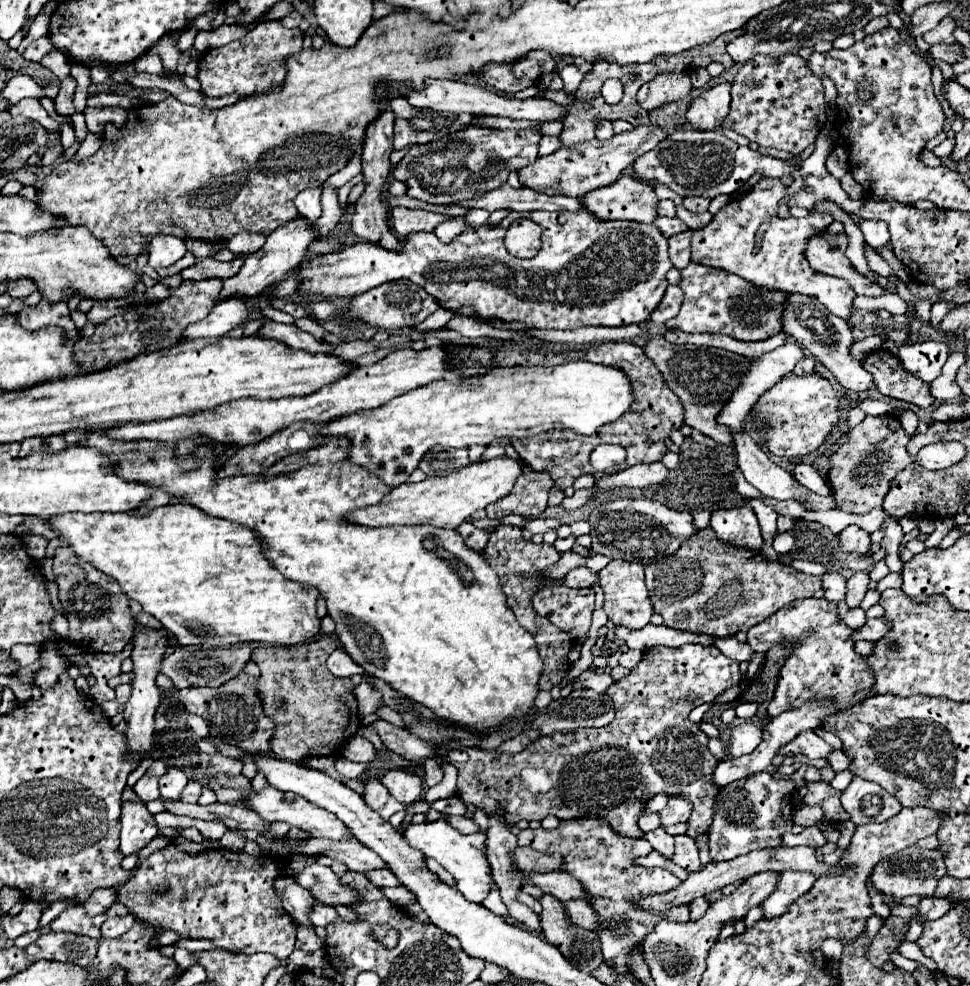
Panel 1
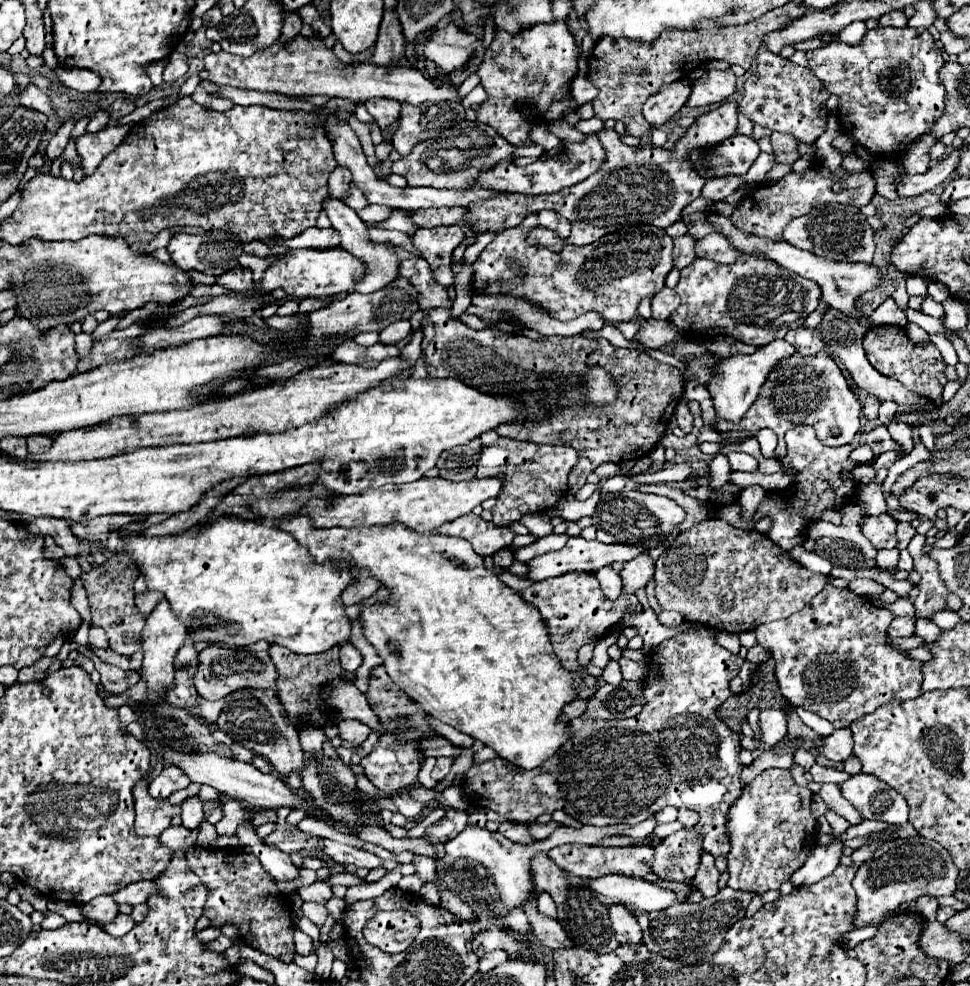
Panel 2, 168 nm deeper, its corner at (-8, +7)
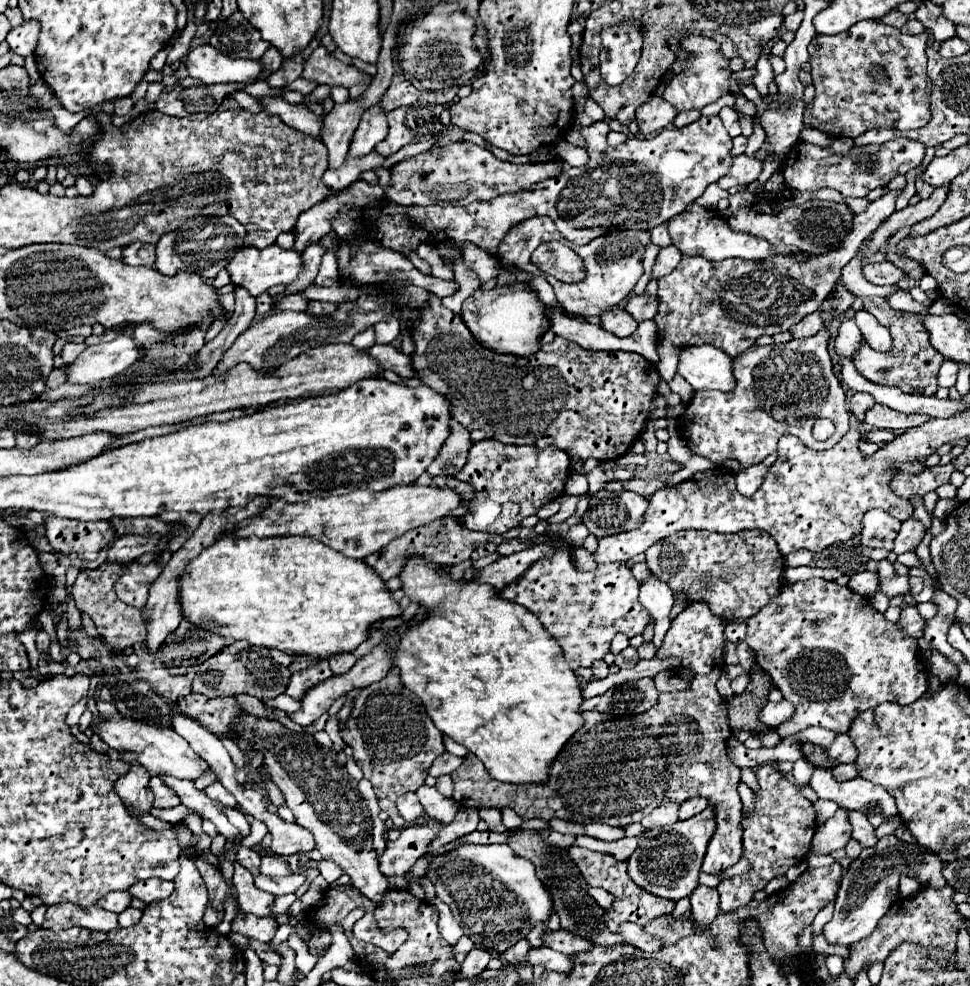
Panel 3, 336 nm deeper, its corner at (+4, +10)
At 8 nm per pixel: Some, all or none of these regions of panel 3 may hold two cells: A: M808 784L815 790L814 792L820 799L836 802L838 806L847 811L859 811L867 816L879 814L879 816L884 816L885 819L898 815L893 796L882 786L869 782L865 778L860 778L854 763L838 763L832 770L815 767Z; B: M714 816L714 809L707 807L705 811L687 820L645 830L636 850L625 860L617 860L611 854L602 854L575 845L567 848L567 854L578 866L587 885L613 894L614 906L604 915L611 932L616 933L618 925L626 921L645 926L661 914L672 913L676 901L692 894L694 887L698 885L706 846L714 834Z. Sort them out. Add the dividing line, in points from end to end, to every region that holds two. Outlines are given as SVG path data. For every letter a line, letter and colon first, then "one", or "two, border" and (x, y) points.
A: two, border (831, 770), (830, 772), (837, 780), (851, 779), (857, 775)
B: two, border (628, 859), (628, 875), (639, 886), (650, 893), (675, 901)

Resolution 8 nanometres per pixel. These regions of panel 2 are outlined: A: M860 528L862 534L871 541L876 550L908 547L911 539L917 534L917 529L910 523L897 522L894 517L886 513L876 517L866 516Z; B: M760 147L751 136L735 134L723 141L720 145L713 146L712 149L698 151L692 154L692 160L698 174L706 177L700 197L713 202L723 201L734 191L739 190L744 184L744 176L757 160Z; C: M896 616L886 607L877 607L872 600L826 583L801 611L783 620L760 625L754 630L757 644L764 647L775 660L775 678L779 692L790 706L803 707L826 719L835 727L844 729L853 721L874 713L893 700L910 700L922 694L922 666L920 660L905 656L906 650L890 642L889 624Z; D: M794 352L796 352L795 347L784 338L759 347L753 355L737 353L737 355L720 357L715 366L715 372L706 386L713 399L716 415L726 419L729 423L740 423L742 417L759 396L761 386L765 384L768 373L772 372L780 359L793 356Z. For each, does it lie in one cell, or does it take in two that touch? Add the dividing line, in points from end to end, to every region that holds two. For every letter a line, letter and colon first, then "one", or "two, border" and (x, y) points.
A: two, border (898, 522), (894, 530), (898, 541), (896, 547)
B: two, border (743, 177), (727, 175), (706, 180)
C: one
D: one

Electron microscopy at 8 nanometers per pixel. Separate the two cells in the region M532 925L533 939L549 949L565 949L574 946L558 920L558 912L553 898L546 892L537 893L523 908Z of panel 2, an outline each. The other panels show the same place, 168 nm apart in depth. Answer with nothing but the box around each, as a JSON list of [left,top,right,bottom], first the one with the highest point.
[[535,892,558,920],[523,898,574,950]]

